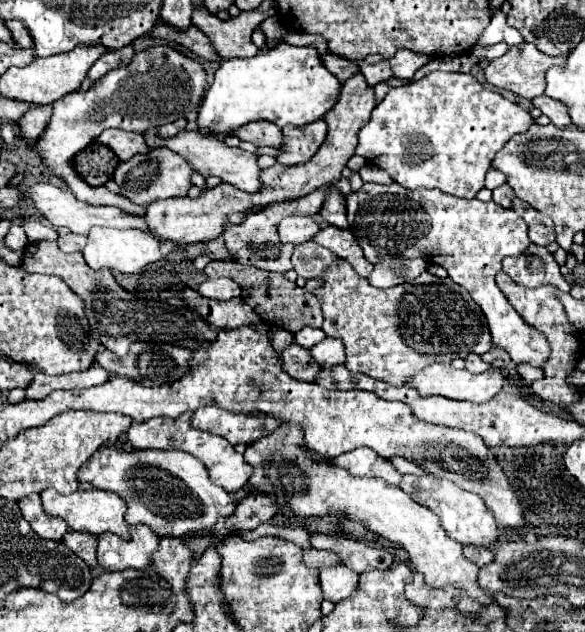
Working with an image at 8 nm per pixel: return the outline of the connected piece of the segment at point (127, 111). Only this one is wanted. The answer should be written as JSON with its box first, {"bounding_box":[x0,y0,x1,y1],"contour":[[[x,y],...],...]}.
{"bounding_box":[35,46,207,216],"contour":[[[153,46],[149,50],[137,52],[127,66],[115,68],[109,72],[109,76],[97,80],[97,84],[91,84],[89,90],[73,92],[57,100],[53,104],[53,116],[45,132],[39,136],[35,148],[41,154],[41,162],[53,170],[55,176],[61,178],[81,202],[95,206],[119,206],[129,214],[143,216],[143,206],[131,204],[131,200],[109,192],[105,186],[93,188],[85,184],[75,172],[69,172],[69,160],[87,144],[91,144],[101,134],[101,130],[121,128],[143,134],[151,126],[163,126],[185,116],[201,104],[205,84],[207,74],[201,64],[193,62],[171,46]]]}

